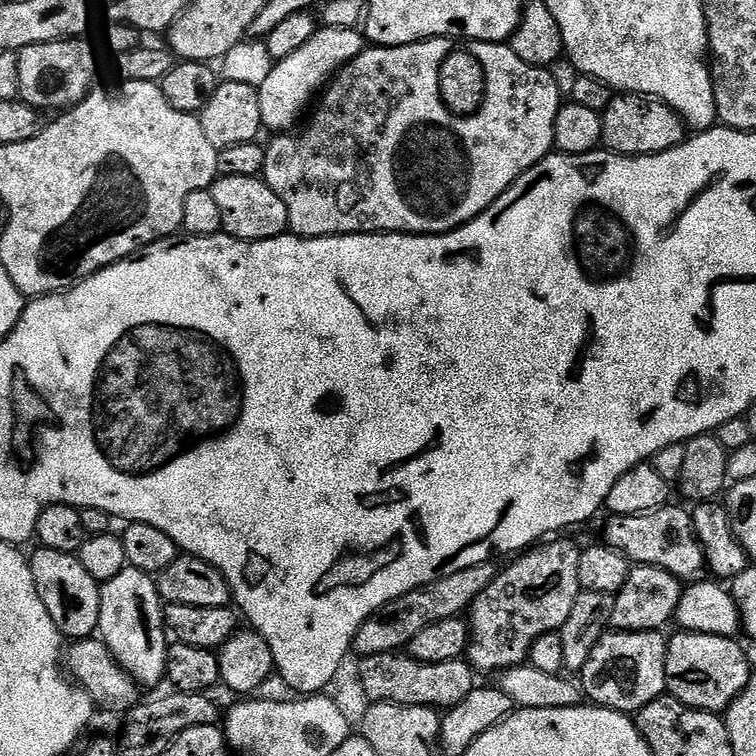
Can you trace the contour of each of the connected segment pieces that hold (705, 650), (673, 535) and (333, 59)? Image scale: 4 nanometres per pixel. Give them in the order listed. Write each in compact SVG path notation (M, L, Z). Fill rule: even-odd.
M677 631L676 637L668 640L668 653L666 654L667 691L676 699L691 708L701 708L703 712L723 713L742 694L748 679L754 674L754 668L748 665L748 656L736 645L735 639L711 636L698 632Z
M665 506L646 514L609 515L604 524L603 543L618 550L633 565L654 566L674 574L685 585L697 584L705 579L708 563L702 546L694 534L691 511L686 507Z
M321 27L300 50L285 57L260 86L263 102L265 125L270 129L292 130L297 127L296 119L309 111L308 103L321 95L322 89L335 77L344 65L351 62L359 52L364 51L366 41L355 28L350 30L334 30Z

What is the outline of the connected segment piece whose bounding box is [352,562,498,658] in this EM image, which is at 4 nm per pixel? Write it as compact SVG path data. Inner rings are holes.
M489 562L478 566L466 566L466 570L458 570L446 578L427 584L425 588L414 590L394 602L390 602L382 610L375 612L369 620L362 622L352 647L357 657L363 658L374 654L390 654L407 649L409 642L426 626L434 626L446 618L463 617L472 607L472 603L494 582L498 568Z

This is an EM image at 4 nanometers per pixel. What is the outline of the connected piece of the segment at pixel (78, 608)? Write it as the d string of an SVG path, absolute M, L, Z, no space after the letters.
M37 547L35 551L30 556L34 586L38 590L38 598L42 598L42 606L46 606L46 614L54 618L61 637L72 642L89 639L98 626L100 584L86 574L79 555L62 554L62 550L46 550L42 547Z

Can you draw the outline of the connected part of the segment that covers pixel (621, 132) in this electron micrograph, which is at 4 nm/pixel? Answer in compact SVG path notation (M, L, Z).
M635 94L613 95L610 106L602 114L602 144L609 152L616 152L619 156L657 156L671 148L677 148L686 139L686 125L669 104L660 100L653 100L651 96Z

